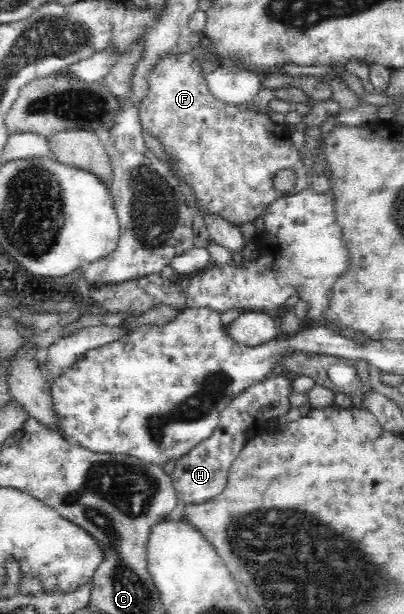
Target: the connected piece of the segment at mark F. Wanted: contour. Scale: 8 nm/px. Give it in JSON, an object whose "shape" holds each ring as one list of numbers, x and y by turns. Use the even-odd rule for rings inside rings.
{"shape":[[179,53,170,55,167,58,164,58,158,65,154,65,152,69,148,70,146,73,146,83,147,83,147,91,144,94,144,99,140,101,140,109,138,109,139,119,141,121,141,126,143,127,143,131,150,131,158,141,164,147,164,151,171,161,171,165,173,165,172,173,176,173,179,175,186,183,194,190,194,195,197,199,197,205,199,207,199,211,201,216,204,217,206,214,218,214,218,216,226,219,226,221,234,224,234,226,241,227,245,223,253,223,254,219,258,217,260,214,264,214,264,211,268,209,269,205,284,197,285,195,289,195,290,193,300,193,304,191,306,188,310,187,309,185,309,177,306,176,306,170,304,164,302,163,302,159,299,156,298,149,292,144,291,141,284,137,280,137,280,131,282,127,276,125,270,117,267,115,262,115,262,113,254,113,250,111,250,108,247,111,240,112,237,105,228,104,224,101,220,101,210,93,208,90,208,86,206,85,206,76,202,75,202,63,207,58,192,58,192,55,189,53],[280,169,294,169,296,172,297,178,295,184,293,185,293,189,288,193,278,192,274,185,272,184,272,179,274,179,274,175,276,175,277,171]]}

